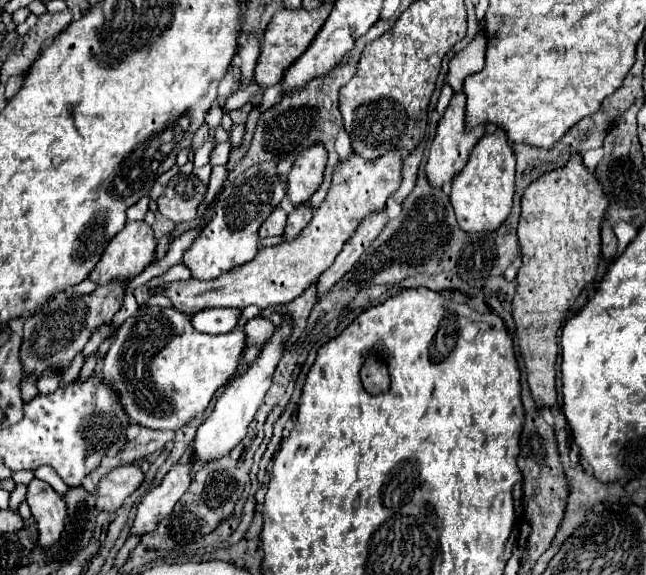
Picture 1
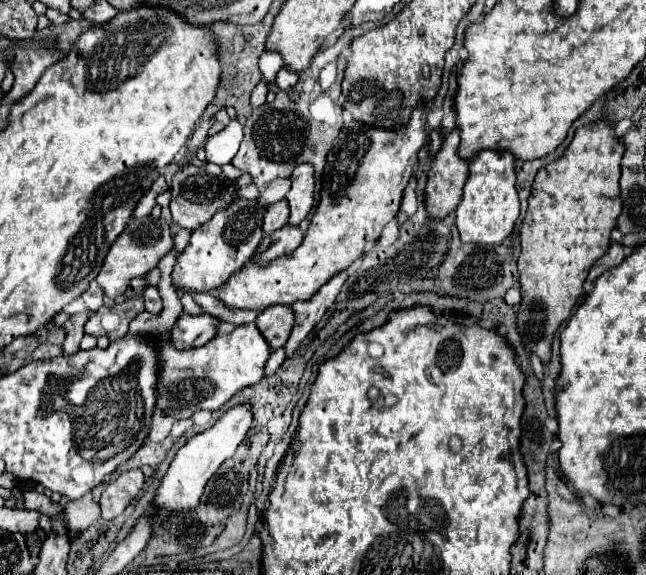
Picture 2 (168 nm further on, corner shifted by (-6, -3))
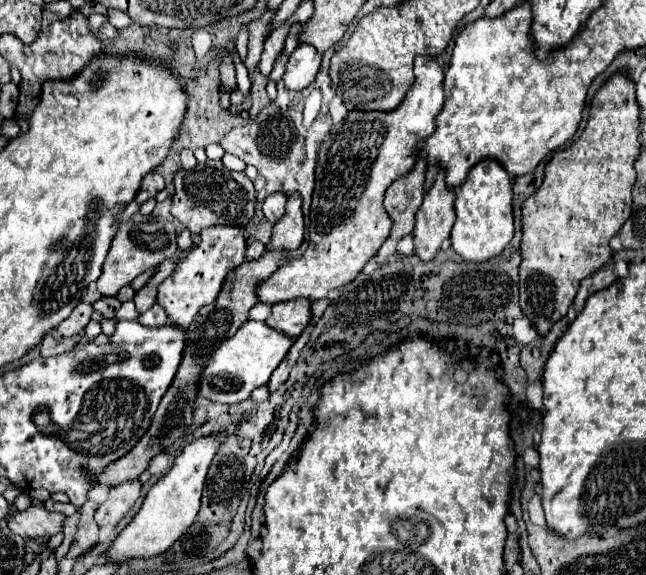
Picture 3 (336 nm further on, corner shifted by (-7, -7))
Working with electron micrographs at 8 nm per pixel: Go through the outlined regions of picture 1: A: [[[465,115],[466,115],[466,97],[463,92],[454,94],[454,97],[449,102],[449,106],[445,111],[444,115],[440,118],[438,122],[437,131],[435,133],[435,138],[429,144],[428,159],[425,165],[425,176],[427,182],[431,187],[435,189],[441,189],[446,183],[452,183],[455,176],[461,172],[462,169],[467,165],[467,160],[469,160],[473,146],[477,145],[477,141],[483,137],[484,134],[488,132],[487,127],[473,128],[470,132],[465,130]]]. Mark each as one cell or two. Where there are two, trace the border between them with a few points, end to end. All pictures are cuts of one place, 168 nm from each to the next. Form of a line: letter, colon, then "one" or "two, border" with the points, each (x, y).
A: one

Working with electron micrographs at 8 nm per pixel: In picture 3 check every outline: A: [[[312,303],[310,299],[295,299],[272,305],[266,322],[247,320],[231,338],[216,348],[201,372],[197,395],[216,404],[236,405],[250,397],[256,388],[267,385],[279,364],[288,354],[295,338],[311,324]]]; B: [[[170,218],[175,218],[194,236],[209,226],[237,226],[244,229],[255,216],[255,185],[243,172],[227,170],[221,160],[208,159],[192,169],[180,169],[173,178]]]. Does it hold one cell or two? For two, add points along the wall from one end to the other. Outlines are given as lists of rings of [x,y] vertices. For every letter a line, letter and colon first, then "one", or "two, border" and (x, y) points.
A: two, border (266, 321), (271, 327), (283, 331), (294, 338)
B: one

